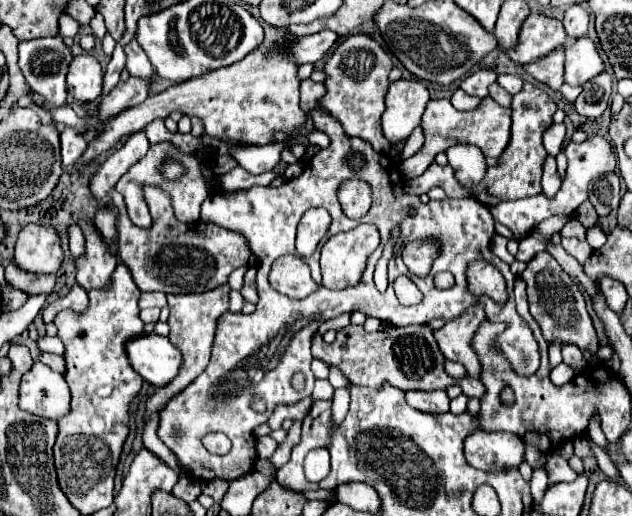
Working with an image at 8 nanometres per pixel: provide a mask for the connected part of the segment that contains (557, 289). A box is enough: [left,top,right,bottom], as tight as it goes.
[521,252,601,366]

